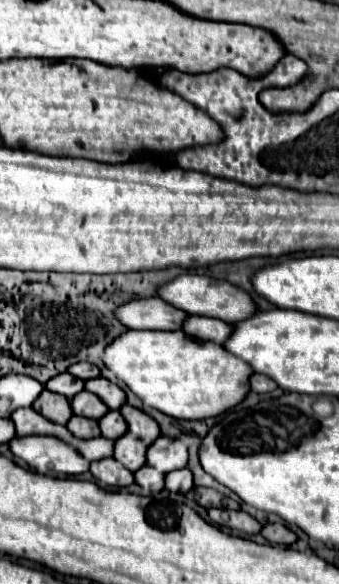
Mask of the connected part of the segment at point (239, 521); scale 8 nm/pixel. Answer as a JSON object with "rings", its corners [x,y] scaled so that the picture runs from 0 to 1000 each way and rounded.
{"rings":[[[652,875],[640,899],[664,899],[687,909],[711,909],[729,916],[752,916],[770,909],[764,892],[746,889],[740,882],[729,882],[723,875]]]}

